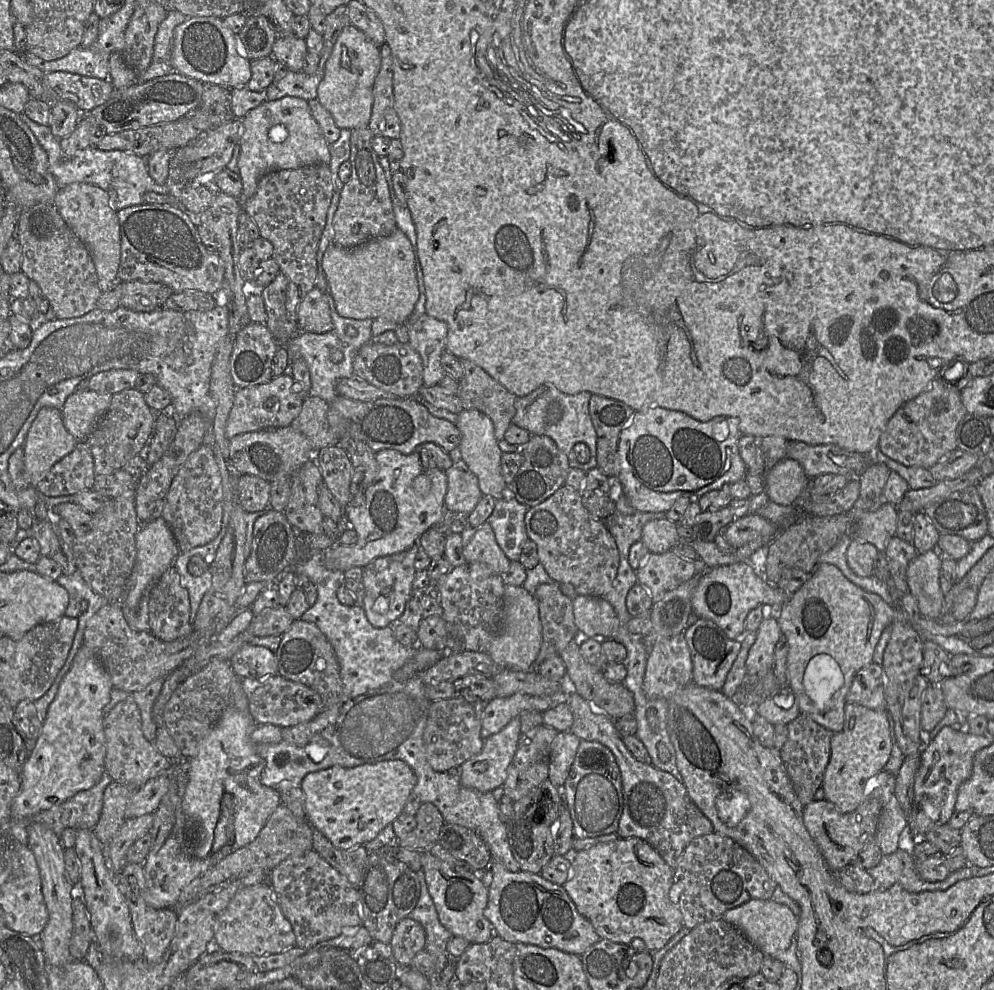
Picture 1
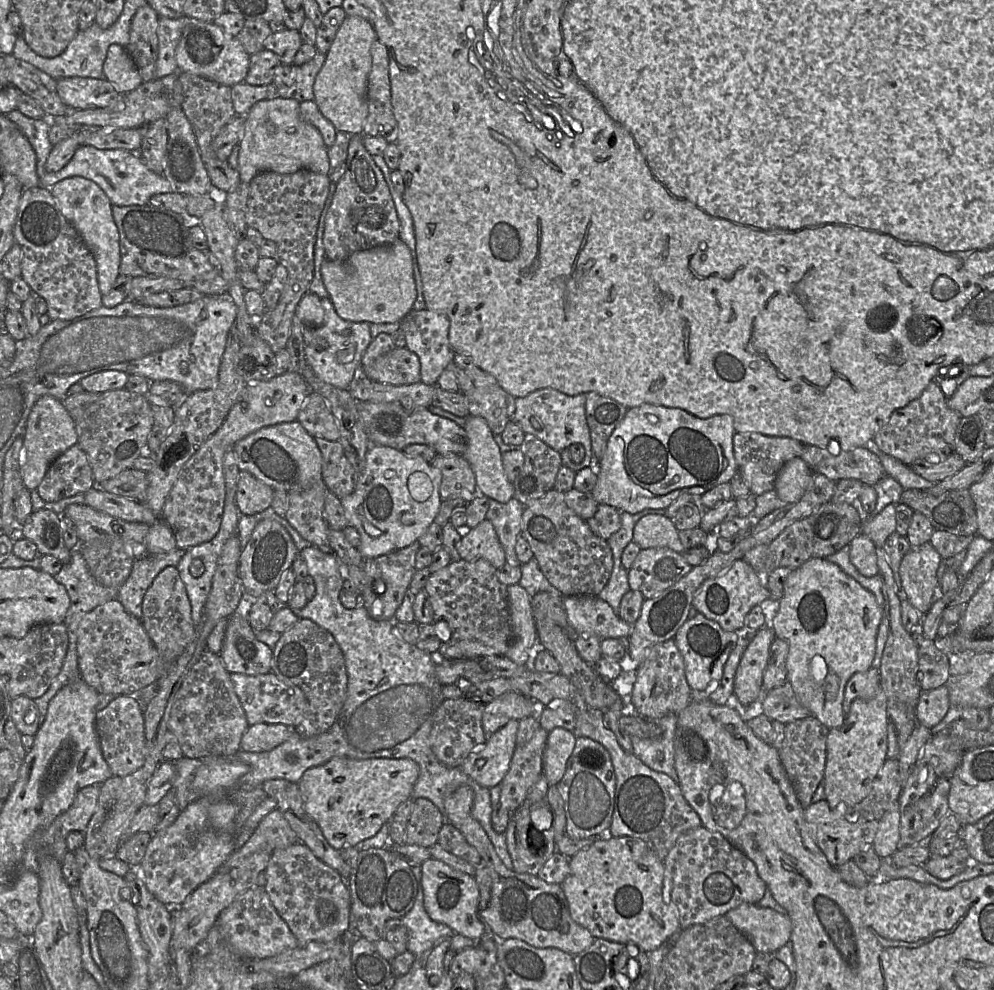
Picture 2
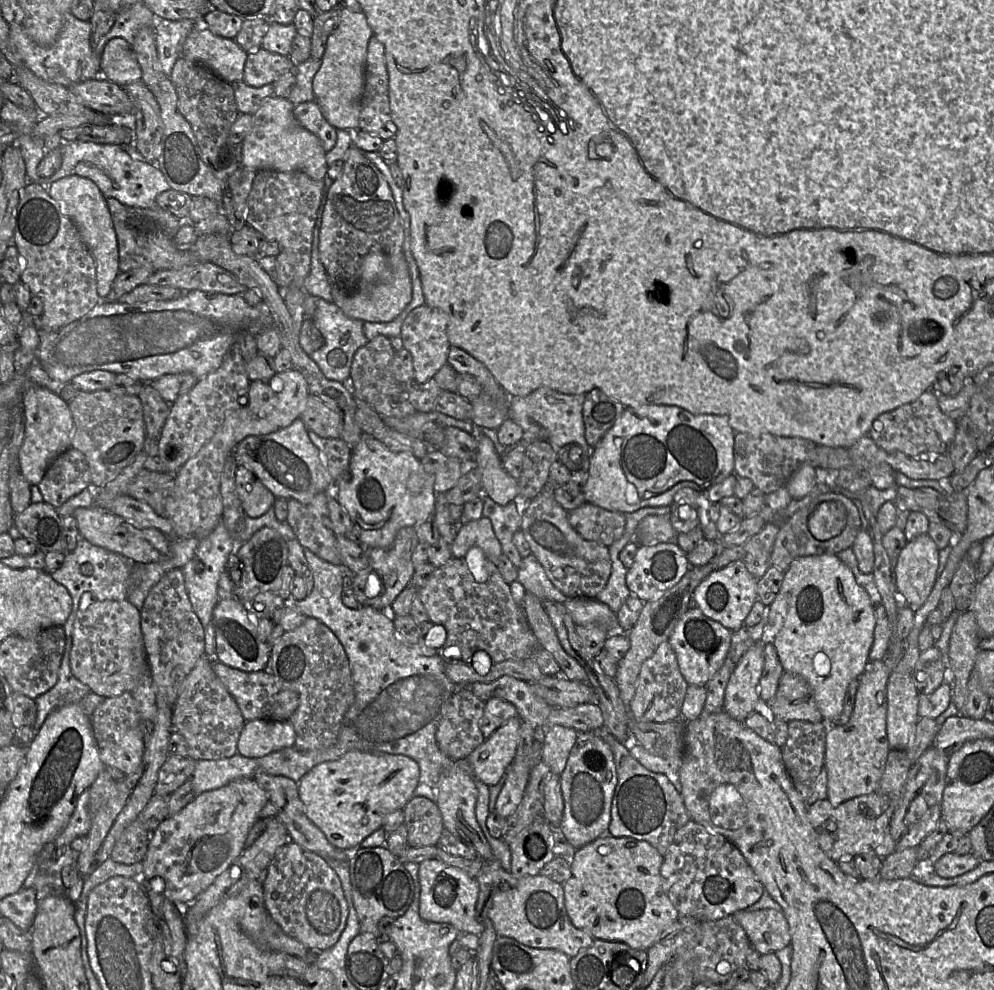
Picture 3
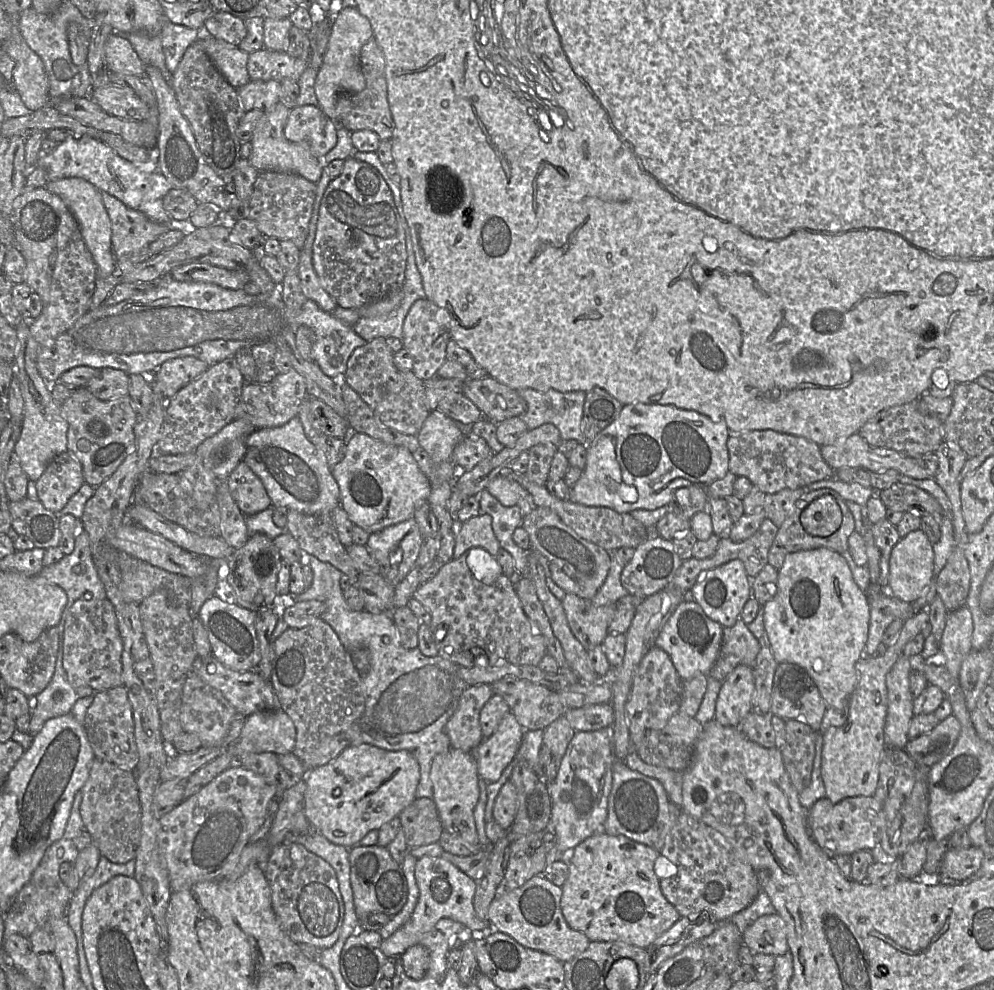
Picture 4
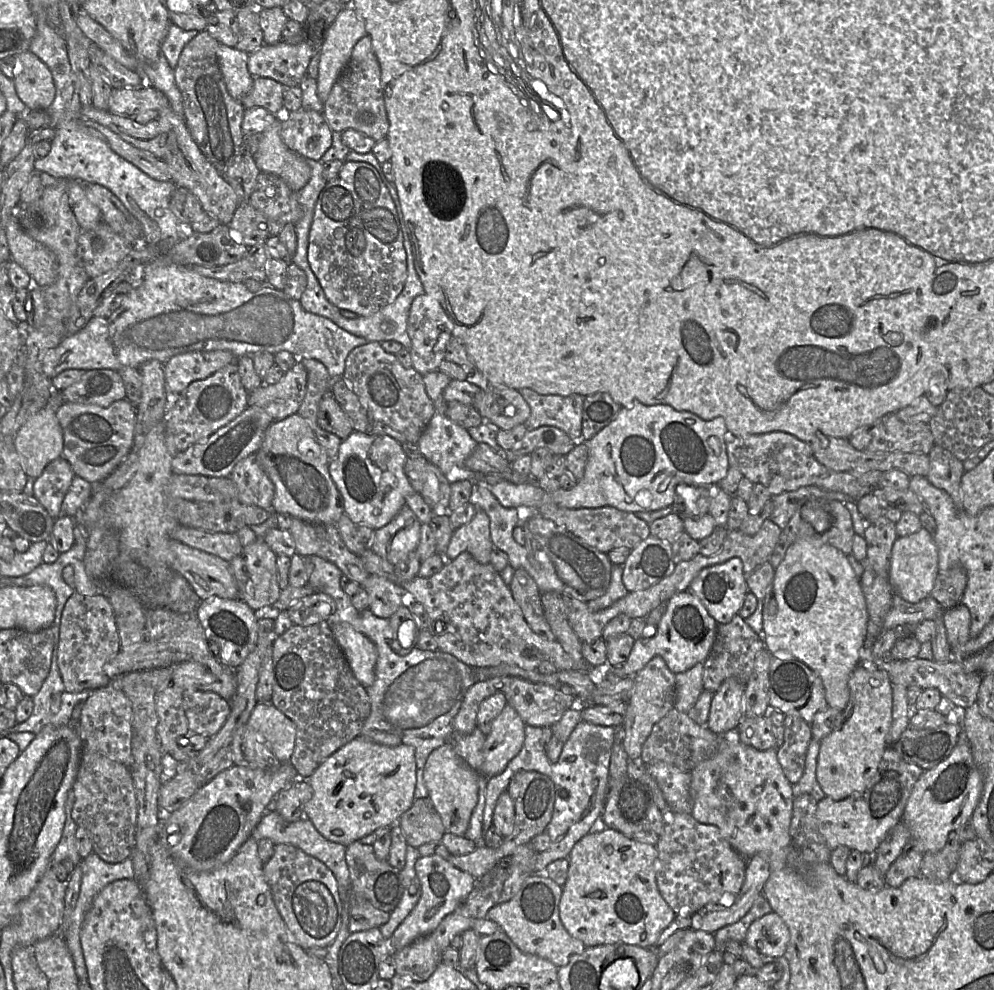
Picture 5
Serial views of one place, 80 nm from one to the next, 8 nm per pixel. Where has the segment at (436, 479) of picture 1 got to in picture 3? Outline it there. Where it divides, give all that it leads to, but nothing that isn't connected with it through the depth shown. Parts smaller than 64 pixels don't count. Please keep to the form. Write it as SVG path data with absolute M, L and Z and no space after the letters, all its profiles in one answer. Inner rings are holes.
M362 434L351 450L349 480L337 479L330 491L346 510L354 525L358 525L366 547L386 548L390 546L403 527L414 527L435 515L434 477L427 473L420 460L409 452L390 450L369 434ZM412 474L423 479L420 493L413 494L407 487Z

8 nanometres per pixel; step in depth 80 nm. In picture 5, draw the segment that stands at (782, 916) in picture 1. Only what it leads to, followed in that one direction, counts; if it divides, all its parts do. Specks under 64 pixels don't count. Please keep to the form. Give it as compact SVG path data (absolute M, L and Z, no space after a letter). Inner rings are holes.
M772 911L752 922L743 943L766 959L777 959L786 953L789 939L787 925Z

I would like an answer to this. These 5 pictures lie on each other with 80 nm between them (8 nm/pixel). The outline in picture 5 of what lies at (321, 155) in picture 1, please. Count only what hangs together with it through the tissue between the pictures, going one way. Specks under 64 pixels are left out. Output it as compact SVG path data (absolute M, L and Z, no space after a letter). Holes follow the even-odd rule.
M278 117L260 134L257 152L253 155L261 172L279 176L293 190L302 189L311 177L311 168L304 158L289 149L280 136Z

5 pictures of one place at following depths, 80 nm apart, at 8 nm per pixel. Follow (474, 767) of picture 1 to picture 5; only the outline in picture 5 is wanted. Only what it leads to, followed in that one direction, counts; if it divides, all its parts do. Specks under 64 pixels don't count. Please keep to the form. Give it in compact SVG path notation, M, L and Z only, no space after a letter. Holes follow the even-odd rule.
M508 703L492 723L486 736L481 774L495 776L505 770L508 763L519 753L525 740L526 724Z

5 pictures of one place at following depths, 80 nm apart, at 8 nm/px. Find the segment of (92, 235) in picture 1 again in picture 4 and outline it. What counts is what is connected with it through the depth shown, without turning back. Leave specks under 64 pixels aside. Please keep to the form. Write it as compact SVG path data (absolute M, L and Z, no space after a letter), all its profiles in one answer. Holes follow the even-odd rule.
M78 177L47 181L45 187L64 201L76 219L81 236L96 264L97 277L109 276L115 268L116 257L111 243L111 221L102 201L101 191L88 181Z

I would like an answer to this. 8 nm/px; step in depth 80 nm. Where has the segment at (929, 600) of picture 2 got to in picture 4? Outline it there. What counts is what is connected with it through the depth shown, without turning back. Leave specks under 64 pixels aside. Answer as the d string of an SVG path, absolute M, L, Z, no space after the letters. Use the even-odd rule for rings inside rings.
M921 529L912 531L901 538L891 551L886 591L903 602L913 603L921 597L925 588L930 585L933 575L933 544Z

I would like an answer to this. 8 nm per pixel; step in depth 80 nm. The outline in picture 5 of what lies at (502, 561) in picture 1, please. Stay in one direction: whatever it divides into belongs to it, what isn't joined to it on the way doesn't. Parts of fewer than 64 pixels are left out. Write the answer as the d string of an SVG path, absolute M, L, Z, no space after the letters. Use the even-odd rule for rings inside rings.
M477 508L474 517L454 530L447 551L446 562L454 560L460 553L470 553L481 564L490 563L493 542L490 535L490 519L486 512Z

